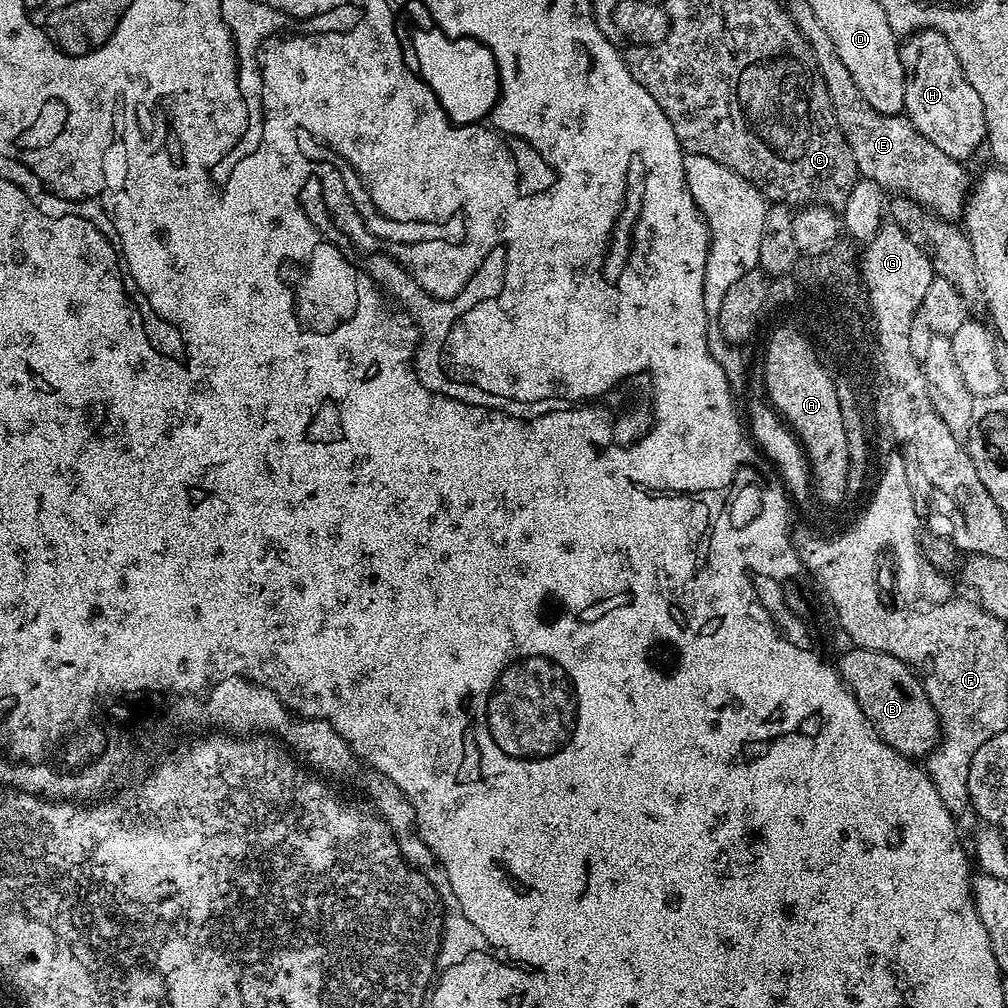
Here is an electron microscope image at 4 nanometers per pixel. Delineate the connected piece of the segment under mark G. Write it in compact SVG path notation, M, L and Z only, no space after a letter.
M881 223L880 229L872 235L869 245L862 249L859 257L858 276L861 276L862 287L870 291L872 304L875 304L876 319L880 319L880 344L884 344L884 360L888 360L888 384L892 384L892 392L900 392L900 388L916 388L916 380L920 380L923 371L921 361L912 353L912 327L918 324L918 310L926 298L926 290L930 290L930 282L934 275L932 259L913 242L908 233L894 223Z

